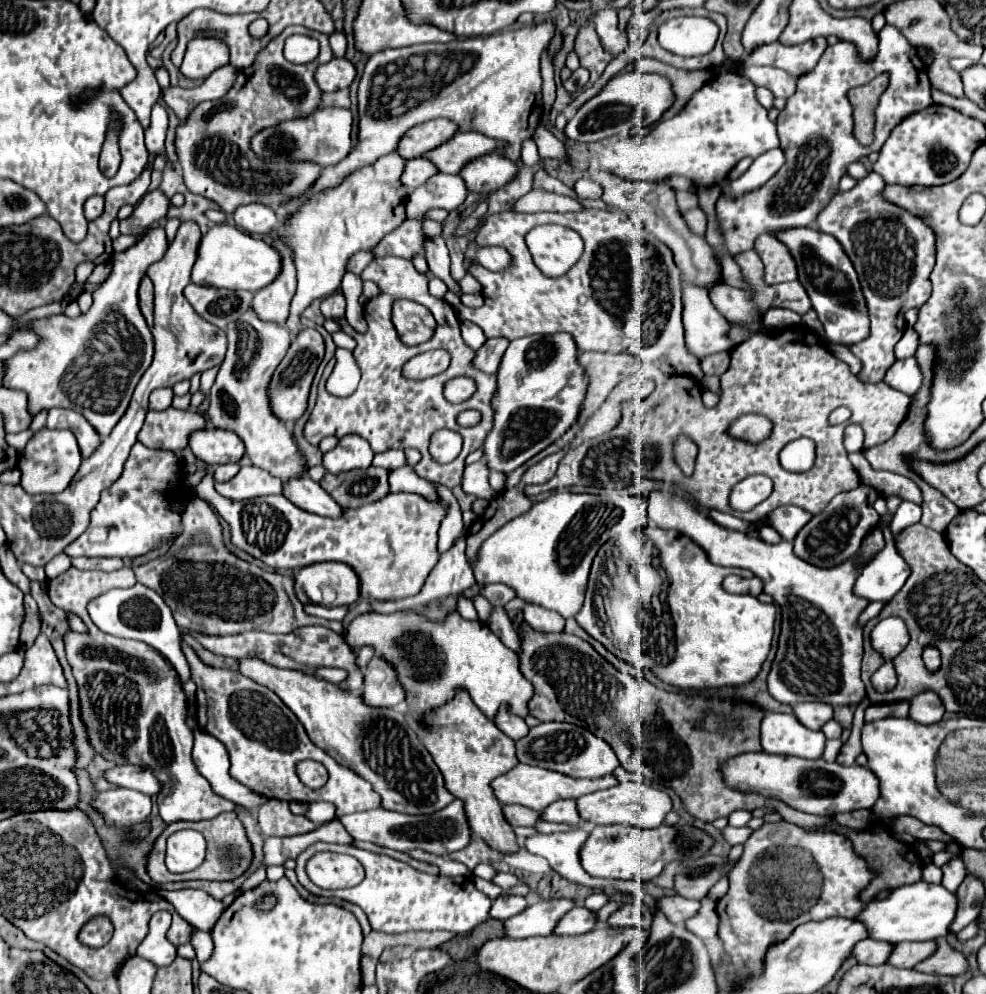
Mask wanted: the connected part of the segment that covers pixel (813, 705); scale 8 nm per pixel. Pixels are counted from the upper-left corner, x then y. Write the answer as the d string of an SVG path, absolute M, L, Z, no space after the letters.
M804 702L804 704L794 704L794 714L796 718L810 730L820 730L824 722L832 718L832 706L824 702Z

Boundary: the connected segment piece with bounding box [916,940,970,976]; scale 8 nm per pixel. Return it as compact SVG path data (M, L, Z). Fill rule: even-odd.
M940 940L940 952L936 956L930 956L928 960L920 962L916 970L926 974L942 974L942 976L960 976L970 970L968 960L962 952L948 946L946 940Z

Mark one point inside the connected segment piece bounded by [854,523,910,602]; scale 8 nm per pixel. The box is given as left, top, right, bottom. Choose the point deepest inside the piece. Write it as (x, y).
(883, 577)

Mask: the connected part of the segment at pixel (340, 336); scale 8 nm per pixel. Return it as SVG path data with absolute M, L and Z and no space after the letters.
M334 332L332 338L334 338L336 346L340 346L340 348L348 348L348 350L356 348L356 340L350 334L346 334L346 332Z

